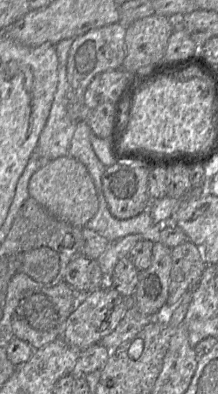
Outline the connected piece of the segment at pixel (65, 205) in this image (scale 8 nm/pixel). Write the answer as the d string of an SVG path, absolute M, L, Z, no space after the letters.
M70 155L45 161L31 176L28 183L29 197L34 198L58 219L73 226L86 227L99 208L94 181L86 166Z

